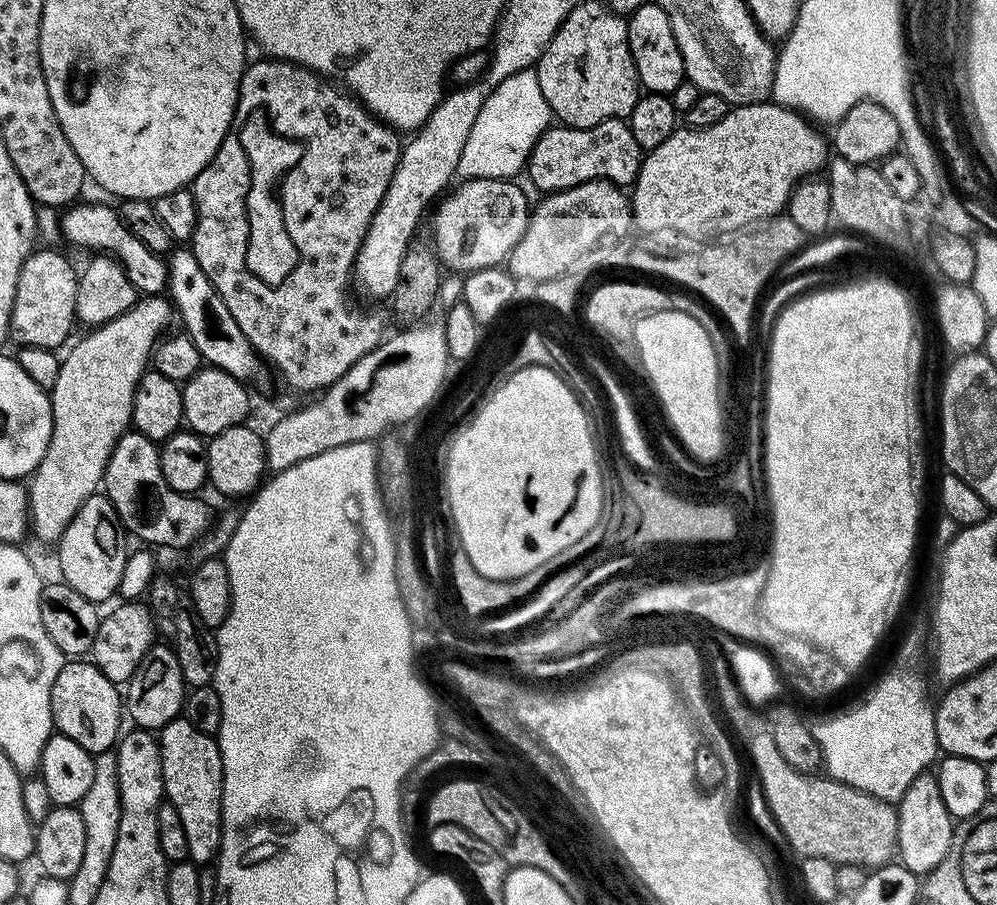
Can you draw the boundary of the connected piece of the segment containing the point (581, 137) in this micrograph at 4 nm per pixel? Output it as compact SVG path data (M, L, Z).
M607 120L593 128L570 128L567 126L550 126L538 138L538 142L534 146L534 150L530 154L528 163L526 165L526 176L532 179L532 184L536 188L541 188L541 193L551 194L554 192L561 192L567 188L573 188L579 184L585 184L591 180L611 180L613 184L621 186L631 186L636 183L636 175L640 172L640 161L642 159L642 150L638 146L638 142L634 142L634 134L630 130L630 126L624 120Z

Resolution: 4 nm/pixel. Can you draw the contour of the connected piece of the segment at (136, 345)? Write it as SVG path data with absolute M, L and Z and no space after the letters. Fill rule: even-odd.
M161 294L157 296L141 295L134 306L130 306L130 310L126 310L126 314L122 314L118 318L114 318L110 322L101 324L99 328L93 328L84 336L76 345L73 343L67 349L68 353L63 353L60 361L60 369L58 370L58 382L54 382L54 386L50 389L50 399L52 402L52 433L50 434L50 442L46 446L46 454L42 458L40 465L36 467L35 472L30 477L30 483L27 485L28 494L28 514L30 517L31 535L36 535L44 544L55 545L59 541L60 536L66 530L66 526L70 526L70 522L74 518L74 514L78 514L80 507L86 502L86 498L97 495L98 489L101 487L104 479L104 471L106 470L106 462L110 458L110 454L114 450L114 446L118 442L118 438L129 431L132 422L132 402L138 382L143 378L144 373L149 371L152 351L155 350L158 341L169 331L168 323L174 320L174 309L171 299L167 295Z

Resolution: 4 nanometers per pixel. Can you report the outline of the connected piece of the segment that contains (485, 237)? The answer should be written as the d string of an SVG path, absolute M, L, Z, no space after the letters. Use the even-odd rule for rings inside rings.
M478 178L458 184L435 205L431 239L441 265L456 274L503 265L528 229L527 194L512 180Z

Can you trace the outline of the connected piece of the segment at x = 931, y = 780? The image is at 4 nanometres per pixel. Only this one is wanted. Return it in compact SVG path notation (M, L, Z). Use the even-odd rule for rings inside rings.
M931 771L920 772L898 801L896 814L896 846L899 863L917 874L927 874L942 862L952 841L954 820L939 793L939 782Z

